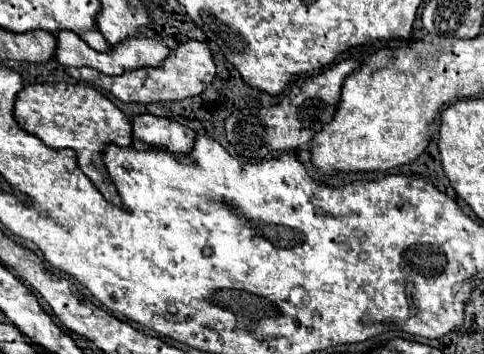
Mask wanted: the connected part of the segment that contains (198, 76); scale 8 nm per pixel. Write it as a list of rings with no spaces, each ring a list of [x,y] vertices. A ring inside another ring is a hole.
[[[189,40],[189,42],[181,44],[179,48],[175,48],[173,56],[169,56],[165,60],[165,64],[161,64],[157,68],[137,68],[137,70],[125,72],[121,76],[105,76],[97,70],[89,70],[89,68],[67,68],[67,72],[81,82],[87,82],[95,88],[111,92],[115,98],[119,98],[123,102],[149,104],[149,102],[159,102],[159,100],[167,102],[167,100],[183,100],[183,98],[199,96],[205,88],[209,88],[213,84],[217,68],[215,68],[215,60],[213,60],[209,46],[203,42],[197,42],[197,40]]]

